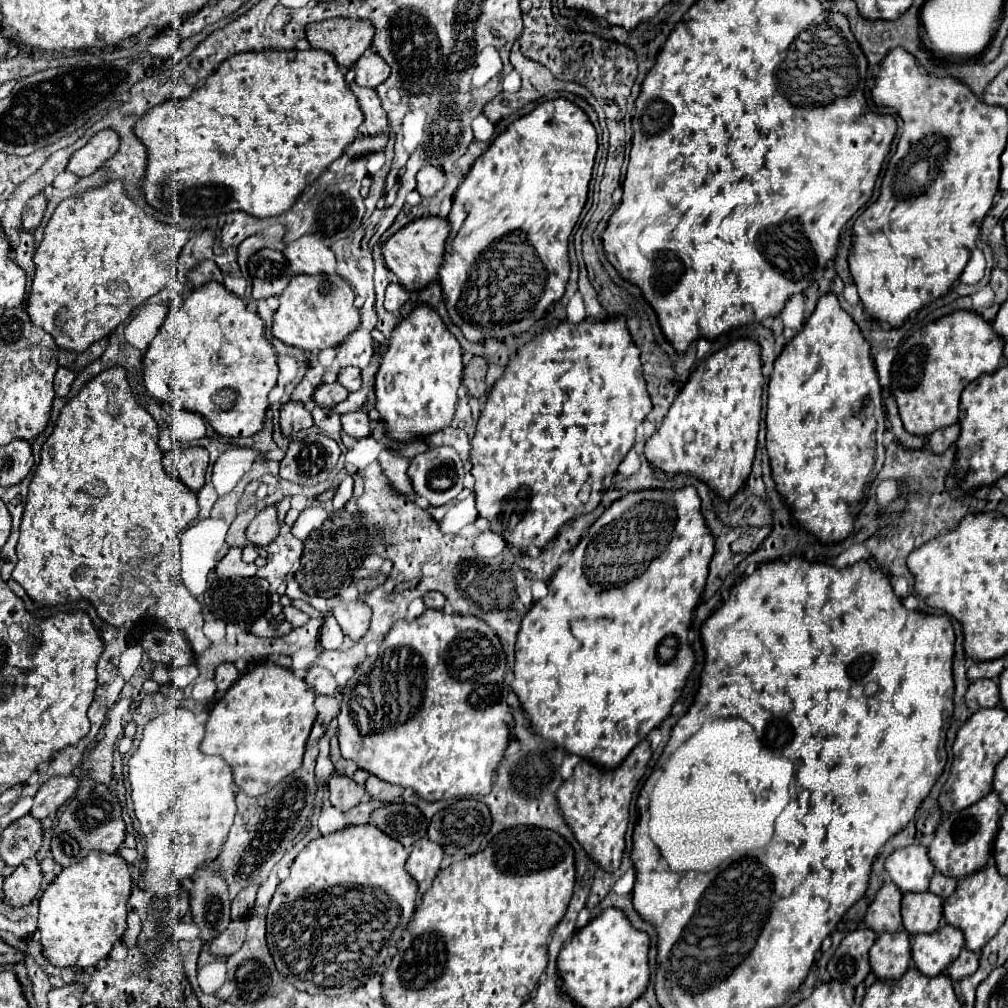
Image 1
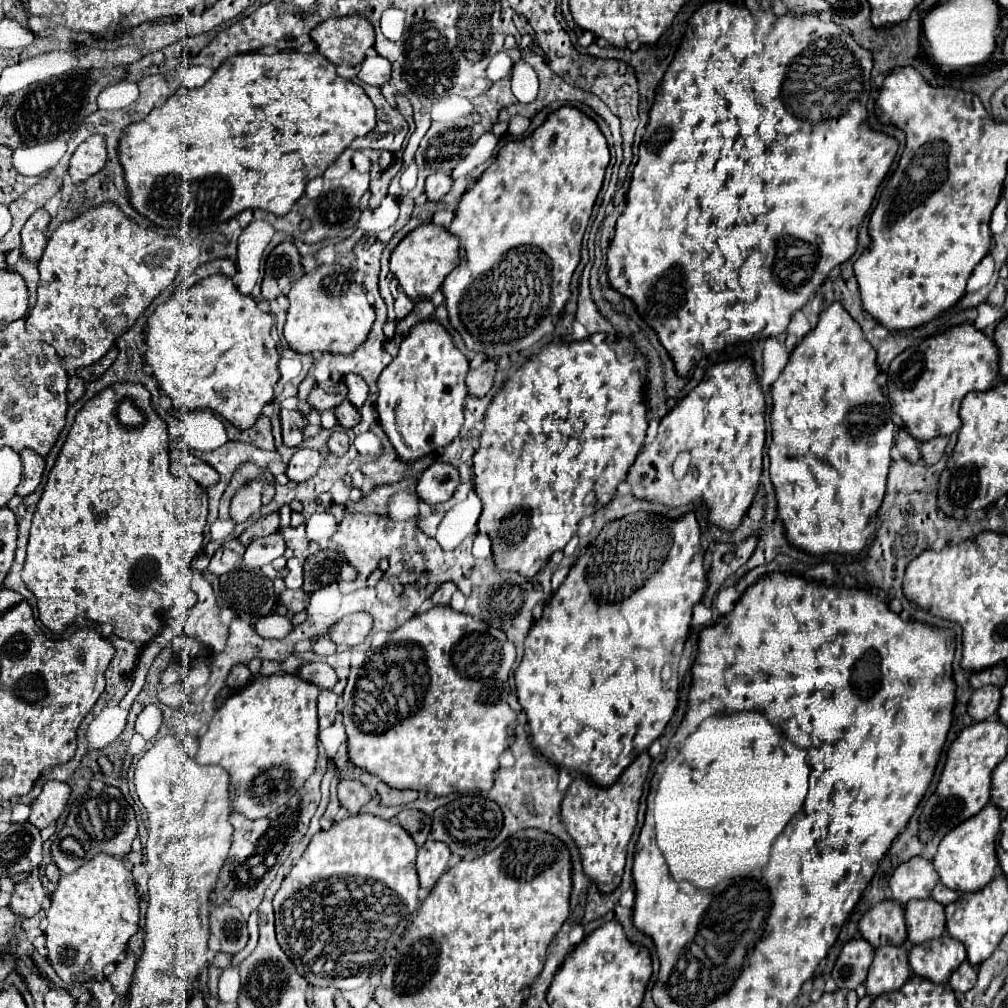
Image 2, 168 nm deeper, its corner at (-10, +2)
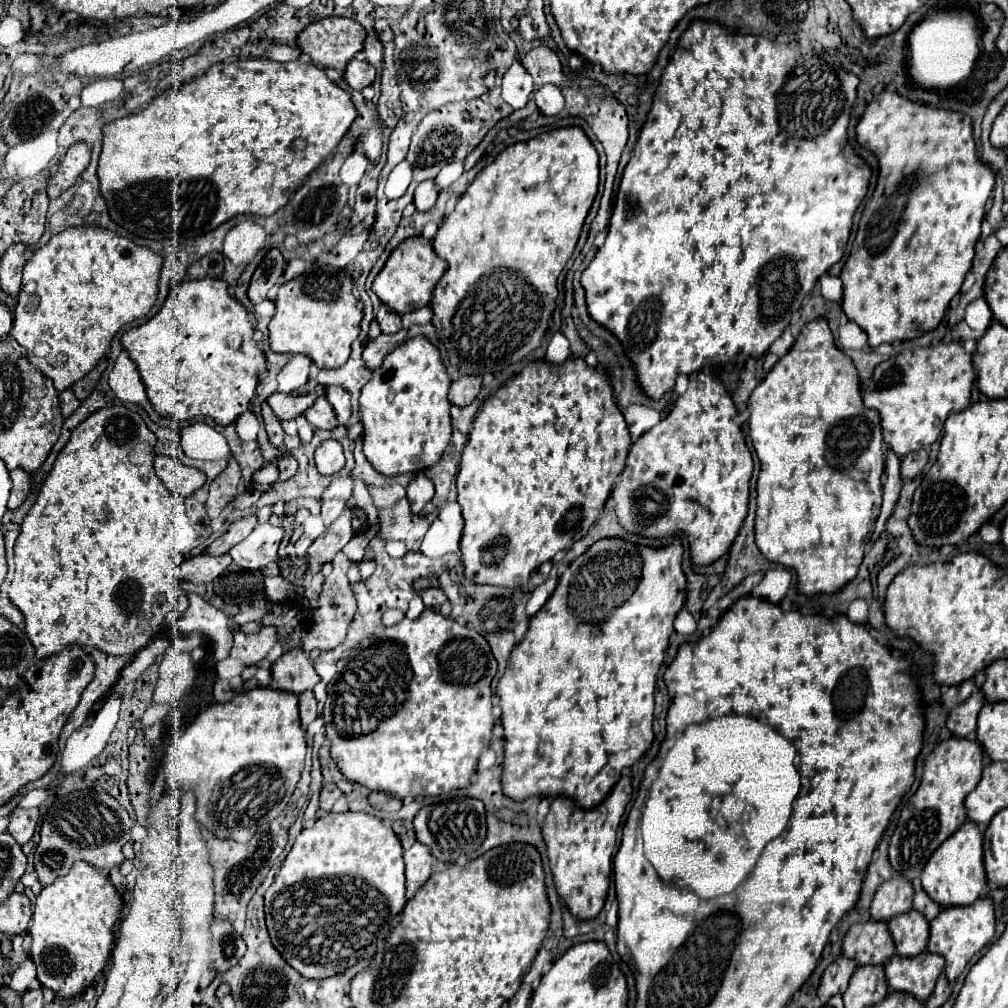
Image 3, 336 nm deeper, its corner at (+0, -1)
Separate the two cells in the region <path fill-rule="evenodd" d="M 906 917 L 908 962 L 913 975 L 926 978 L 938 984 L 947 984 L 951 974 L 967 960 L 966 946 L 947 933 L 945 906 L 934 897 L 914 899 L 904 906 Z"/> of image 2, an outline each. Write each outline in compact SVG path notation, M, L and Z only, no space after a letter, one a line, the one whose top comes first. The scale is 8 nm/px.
M934 897L914 899L904 906L907 944L918 945L946 933L945 906Z
M947 932L934 940L909 946L908 962L913 975L938 984L947 984L951 974L959 968L964 960L967 960L966 946L960 940L952 938L952 935Z

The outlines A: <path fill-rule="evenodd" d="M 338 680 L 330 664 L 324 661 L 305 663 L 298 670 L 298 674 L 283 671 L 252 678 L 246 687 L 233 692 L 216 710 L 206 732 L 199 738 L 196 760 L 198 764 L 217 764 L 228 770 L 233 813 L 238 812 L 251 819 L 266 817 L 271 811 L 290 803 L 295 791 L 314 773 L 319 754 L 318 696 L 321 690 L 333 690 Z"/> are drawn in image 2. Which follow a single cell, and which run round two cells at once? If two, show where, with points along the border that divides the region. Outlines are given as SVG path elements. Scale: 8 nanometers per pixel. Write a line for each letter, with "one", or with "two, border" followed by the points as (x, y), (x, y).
A: two, border (296, 674), (311, 681), (321, 689)

